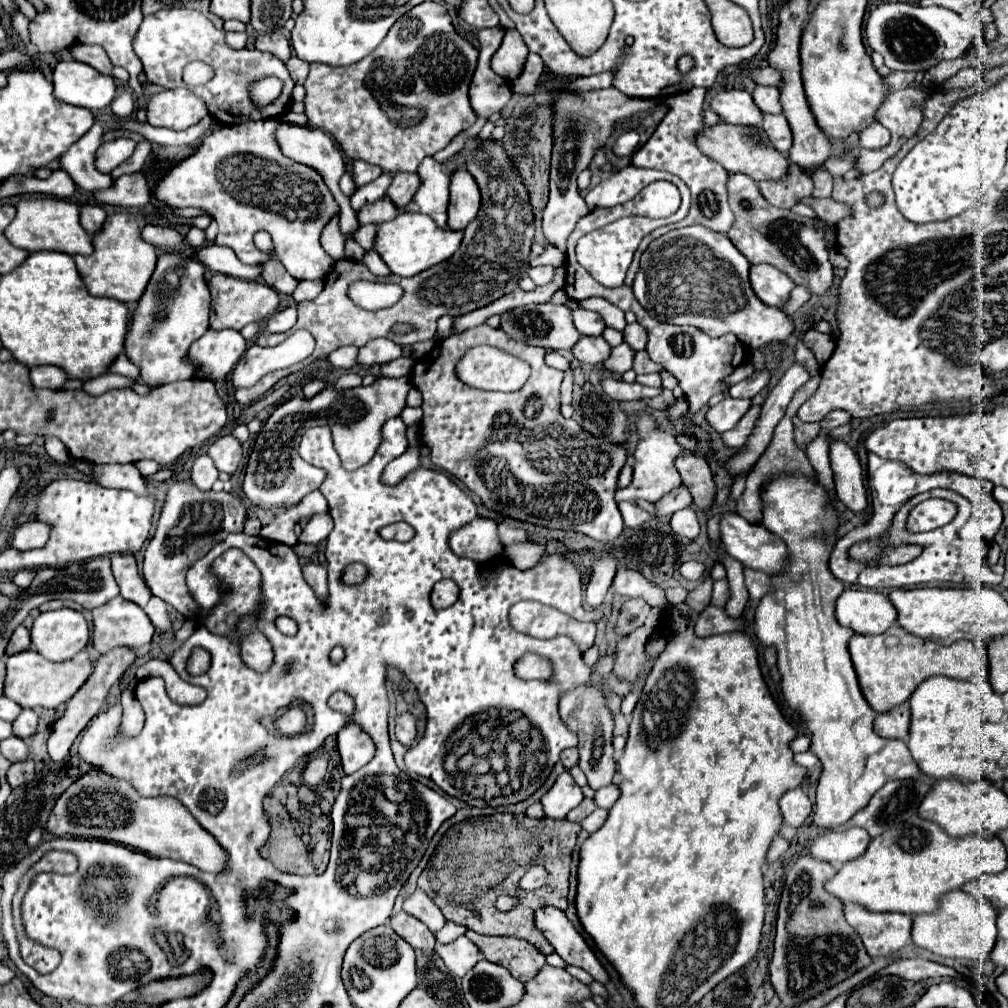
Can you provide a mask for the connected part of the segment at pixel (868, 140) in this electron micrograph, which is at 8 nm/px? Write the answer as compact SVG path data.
M872 122L870 126L864 128L864 132L860 132L862 148L882 148L886 146L888 140L890 140L890 132L880 122Z

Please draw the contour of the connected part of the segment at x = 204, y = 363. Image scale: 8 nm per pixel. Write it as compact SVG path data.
M208 330L190 346L198 378L218 380L218 368L234 368L242 358L246 340L236 330Z

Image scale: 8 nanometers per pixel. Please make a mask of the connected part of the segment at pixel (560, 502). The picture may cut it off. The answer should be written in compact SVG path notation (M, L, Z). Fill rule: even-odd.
M476 326L454 334L438 342L426 356L416 360L410 374L412 384L422 392L422 422L420 440L430 448L430 460L436 468L458 478L470 492L480 496L482 504L512 520L544 526L550 530L572 530L582 532L600 542L610 542L620 536L624 524L620 510L614 502L614 490L618 472L626 462L626 448L614 446L608 440L594 440L574 420L566 420L560 414L560 384L562 372L548 368L544 362L544 348L534 348L516 340L510 340L500 328ZM488 344L500 348L524 362L534 362L534 370L526 384L516 392L486 392L464 384L456 374L456 364L462 360L466 350Z

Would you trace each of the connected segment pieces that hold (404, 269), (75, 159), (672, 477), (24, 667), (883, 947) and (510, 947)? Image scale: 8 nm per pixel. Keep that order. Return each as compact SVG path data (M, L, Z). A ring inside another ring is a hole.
M400 212L394 220L382 222L378 226L378 236L376 236L374 248L394 274L416 276L418 272L422 272L426 268L432 268L440 262L446 262L460 248L462 236L464 236L462 232L438 228L434 224L434 220L430 220L430 216Z
M94 124L78 144L74 144L62 158L62 168L74 178L74 182L86 192L108 190L114 186L114 178L110 174L100 174L94 166L94 152L100 146L104 128Z
M646 410L636 414L636 430L638 430L638 436L644 436L644 438L638 440L638 446L634 450L634 458L636 458L636 462L634 462L634 478L632 478L628 488L620 490L618 498L620 500L644 498L648 502L656 502L666 492L680 486L680 474L676 470L676 466L674 466L674 458L680 456L680 454L690 454L690 452L680 448L680 444L674 440L674 436L670 432L658 428L656 418Z
M34 648L12 654L6 658L6 680L4 696L20 704L22 708L56 708L62 702L68 702L74 692L86 682L92 672L92 660L88 652L80 652L66 662L50 662L42 658Z
M844 904L846 922L860 934L872 958L890 956L908 944L912 918L902 912L870 912L860 904Z
M468 930L466 936L478 946L486 960L504 966L522 984L530 982L546 964L544 954L526 940L510 936L484 936L472 930Z

